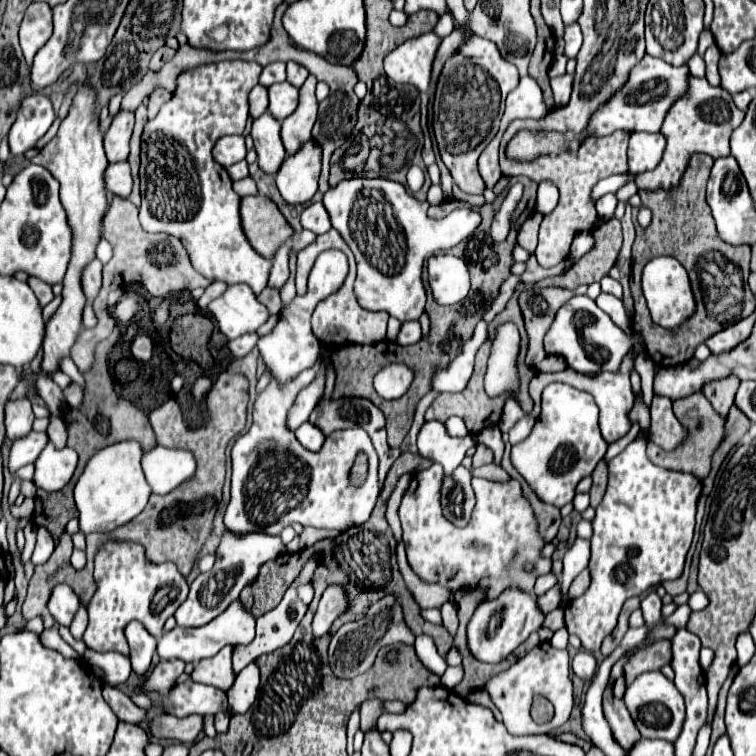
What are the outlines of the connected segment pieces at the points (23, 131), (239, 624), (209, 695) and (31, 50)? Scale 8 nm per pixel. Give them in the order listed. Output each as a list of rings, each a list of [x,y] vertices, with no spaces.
[[[28,96],[22,102],[22,108],[18,112],[18,120],[14,122],[14,126],[8,134],[12,158],[20,158],[30,148],[34,148],[36,142],[48,132],[54,118],[56,116],[54,116],[50,98],[46,98],[46,96]]]
[[[236,598],[220,616],[216,616],[212,622],[208,622],[202,628],[180,628],[176,626],[174,630],[166,632],[160,642],[158,642],[158,656],[162,660],[172,660],[180,658],[184,662],[198,662],[202,658],[208,658],[218,654],[218,650],[224,644],[248,644],[254,638],[254,626],[256,618],[244,610],[244,604],[240,598]]]
[[[186,680],[176,684],[170,692],[170,698],[162,702],[168,714],[184,718],[191,714],[212,714],[228,708],[226,692],[214,686],[198,684],[194,680]]]
[[[34,2],[28,6],[26,16],[20,26],[20,46],[28,64],[32,64],[34,54],[52,34],[52,8],[48,2]]]

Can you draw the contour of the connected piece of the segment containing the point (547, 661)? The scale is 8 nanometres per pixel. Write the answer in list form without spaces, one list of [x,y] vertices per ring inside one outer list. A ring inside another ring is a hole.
[[[548,642],[538,644],[528,656],[520,658],[516,664],[512,664],[508,670],[496,674],[484,690],[490,692],[494,704],[502,712],[502,722],[508,728],[510,734],[522,736],[522,734],[550,734],[558,726],[562,726],[572,712],[574,698],[572,698],[572,680],[570,680],[570,658],[566,650],[554,650]],[[534,696],[544,696],[554,706],[554,718],[548,724],[536,724],[530,716],[530,706]]]

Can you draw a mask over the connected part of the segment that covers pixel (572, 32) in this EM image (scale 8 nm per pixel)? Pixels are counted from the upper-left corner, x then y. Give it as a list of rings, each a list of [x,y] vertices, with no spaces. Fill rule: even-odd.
[[[578,24],[566,26],[564,40],[566,40],[564,56],[566,56],[566,58],[576,58],[578,50],[580,50],[580,46],[582,46],[582,32],[580,32],[580,26],[578,26]]]

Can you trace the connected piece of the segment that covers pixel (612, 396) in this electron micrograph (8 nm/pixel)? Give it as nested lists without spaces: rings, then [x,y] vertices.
[[[633,348],[626,354],[624,362],[622,362],[622,368],[618,372],[600,372],[596,376],[590,376],[590,374],[580,374],[572,368],[566,368],[562,372],[554,372],[554,374],[542,374],[538,372],[532,382],[530,382],[530,396],[534,400],[534,410],[532,410],[532,416],[538,418],[541,412],[541,395],[544,390],[544,386],[548,386],[550,382],[564,382],[564,384],[570,384],[578,390],[584,390],[588,394],[592,394],[596,398],[596,404],[600,408],[600,430],[602,430],[602,436],[608,444],[616,442],[618,438],[622,438],[628,430],[630,430],[630,422],[628,422],[628,410],[632,408],[632,388],[630,384],[630,373],[634,369],[634,358],[639,354],[638,350]]]

